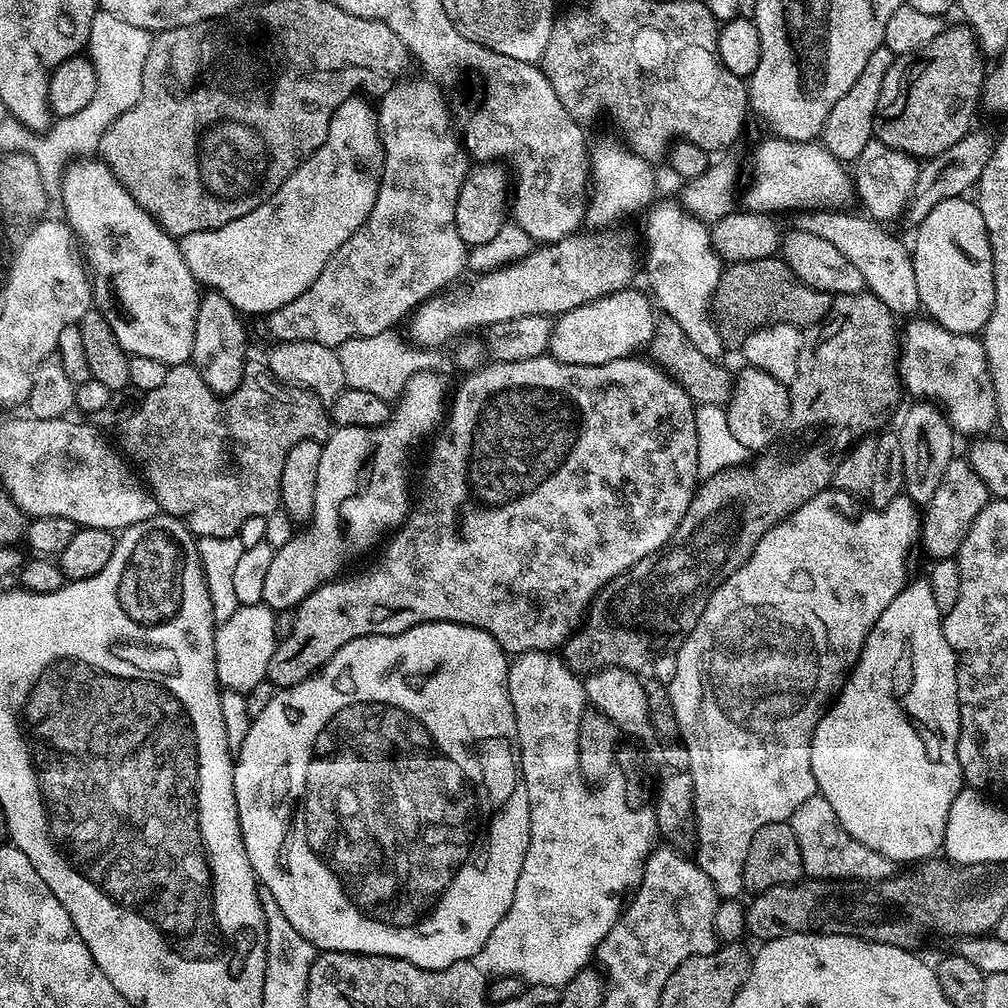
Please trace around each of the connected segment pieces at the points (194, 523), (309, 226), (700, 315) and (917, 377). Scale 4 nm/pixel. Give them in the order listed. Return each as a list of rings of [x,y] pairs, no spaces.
[[[189,362],[171,365],[166,378],[162,381],[162,386],[158,386],[158,390],[150,390],[143,393],[142,399],[132,408],[130,418],[119,421],[119,428],[119,451],[138,469],[143,483],[152,497],[156,499],[157,509],[165,516],[172,516],[175,520],[181,520],[192,532],[192,535],[197,538],[201,536],[206,538],[226,538],[227,536],[237,535],[246,518],[253,518],[259,515],[266,517],[275,508],[281,507],[280,487],[282,486],[282,466],[286,466],[286,454],[290,454],[290,449],[298,446],[298,442],[303,440],[319,440],[321,442],[327,440],[330,435],[330,412],[326,404],[313,391],[276,379],[263,363],[249,362],[244,368],[242,382],[238,386],[238,390],[234,390],[229,396],[218,397],[208,389],[206,382],[202,382],[198,370]]]
[[[359,95],[351,96],[330,118],[330,126],[326,134],[326,142],[310,154],[278,186],[278,190],[262,206],[250,210],[242,218],[234,218],[234,222],[226,222],[226,226],[218,226],[214,230],[202,230],[194,234],[179,237],[180,253],[190,266],[190,274],[194,274],[196,283],[205,289],[222,294],[226,302],[230,302],[241,314],[247,312],[264,312],[271,314],[282,306],[294,302],[298,294],[302,294],[322,274],[326,262],[366,222],[370,210],[374,210],[374,202],[378,198],[380,185],[380,169],[384,166],[384,147],[380,141],[380,121],[375,107],[367,104],[367,99],[360,100]]]
[[[660,214],[646,230],[646,242],[649,246],[646,280],[651,290],[649,293],[659,309],[661,306],[664,314],[682,327],[682,332],[700,354],[710,361],[721,363],[726,345],[717,333],[708,311],[724,266],[711,249],[709,233],[698,232],[690,226],[689,219],[682,218],[674,214]]]
[[[912,318],[903,325],[902,339],[900,341],[900,382],[912,395],[912,398],[925,398],[930,402],[942,405],[948,421],[957,433],[965,432],[969,438],[977,434],[987,433],[988,427],[993,427],[996,415],[994,386],[991,385],[990,374],[987,368],[987,358],[984,353],[984,345],[975,335],[966,333],[951,333],[937,324],[931,318]]]

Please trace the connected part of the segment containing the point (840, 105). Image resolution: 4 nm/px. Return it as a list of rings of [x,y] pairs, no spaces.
[[[881,46],[870,54],[870,59],[866,62],[866,67],[862,69],[862,74],[854,81],[854,86],[834,102],[830,114],[824,123],[822,133],[822,143],[824,147],[834,154],[834,158],[841,162],[855,162],[858,154],[874,138],[872,123],[876,117],[876,107],[878,106],[878,94],[882,94],[882,78],[886,78],[886,70],[890,70],[894,57],[890,49]]]

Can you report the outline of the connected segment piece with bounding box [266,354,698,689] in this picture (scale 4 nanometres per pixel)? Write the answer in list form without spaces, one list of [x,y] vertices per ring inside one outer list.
[[[545,354],[538,358],[523,360],[522,362],[488,362],[475,369],[471,374],[465,375],[468,377],[461,382],[460,389],[456,392],[456,397],[453,400],[451,397],[450,407],[446,412],[446,419],[443,421],[438,435],[431,441],[431,444],[433,444],[432,453],[428,456],[428,481],[425,482],[424,489],[420,492],[420,501],[417,504],[415,501],[414,510],[409,511],[407,520],[396,529],[394,535],[387,541],[387,544],[389,544],[388,549],[384,552],[384,561],[377,568],[372,568],[369,572],[362,573],[361,576],[345,575],[343,578],[333,580],[331,584],[323,584],[318,590],[311,592],[301,604],[296,605],[294,609],[296,614],[294,630],[290,630],[290,634],[285,640],[277,643],[274,654],[270,658],[270,666],[268,667],[266,677],[267,683],[275,686],[277,689],[289,688],[318,672],[327,660],[334,658],[334,654],[338,654],[338,650],[342,650],[342,646],[346,646],[346,642],[354,642],[354,638],[362,638],[363,636],[393,636],[394,634],[402,634],[419,624],[435,624],[437,620],[450,622],[451,624],[465,624],[471,628],[482,630],[486,634],[490,634],[490,638],[494,638],[498,642],[498,646],[502,646],[502,650],[509,654],[552,652],[563,646],[572,637],[572,633],[580,627],[588,607],[592,605],[597,594],[611,580],[621,576],[627,568],[632,568],[638,562],[642,562],[642,558],[657,552],[672,537],[678,522],[682,522],[682,518],[692,501],[692,496],[696,493],[698,487],[698,438],[696,437],[696,427],[693,422],[695,413],[692,399],[685,394],[680,384],[677,384],[675,380],[665,375],[655,364],[647,359],[644,359],[645,361],[636,359],[640,358],[625,358],[623,360],[615,360],[614,362],[606,362],[605,364],[563,364],[553,360],[551,355]]]

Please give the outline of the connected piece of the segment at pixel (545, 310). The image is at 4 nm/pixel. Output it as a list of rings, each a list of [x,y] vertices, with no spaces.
[[[616,230],[587,231],[552,244],[543,243],[514,264],[477,275],[476,281],[457,296],[431,296],[410,317],[411,339],[421,348],[436,350],[439,344],[447,342],[448,336],[471,328],[487,330],[491,324],[526,318],[530,314],[555,318],[561,312],[629,287],[636,272],[636,252],[631,238],[624,232],[612,232]]]

